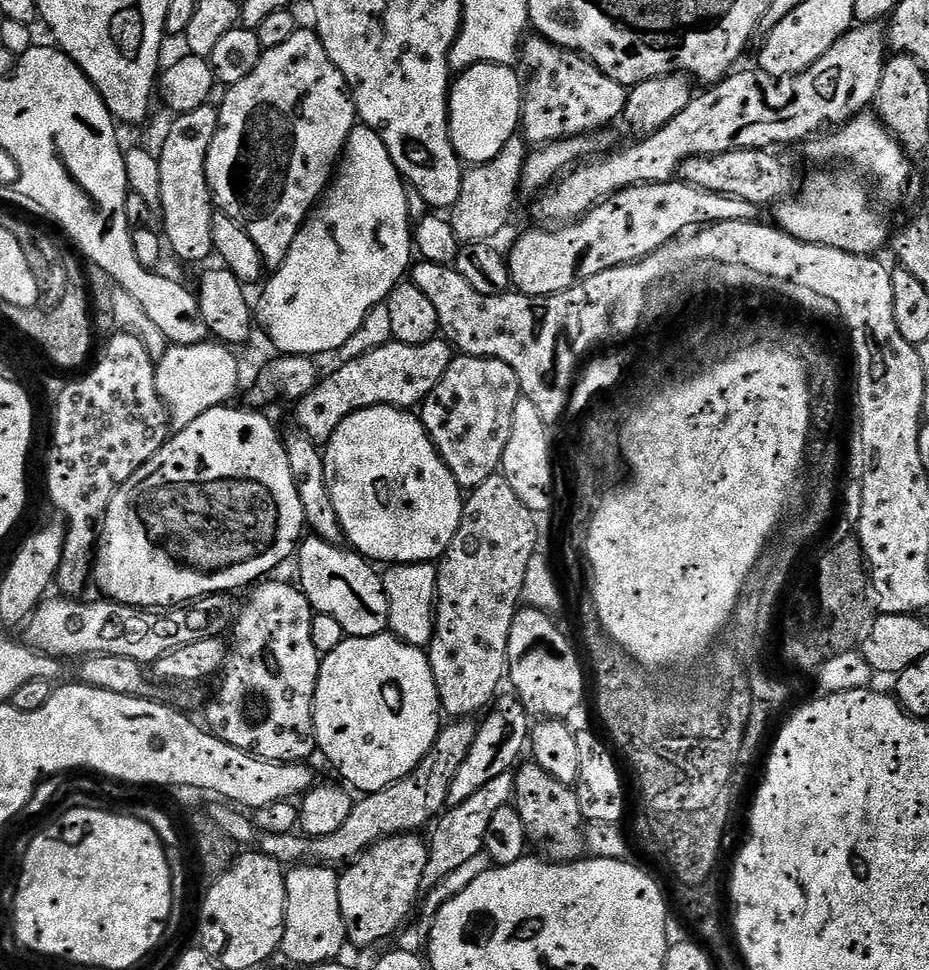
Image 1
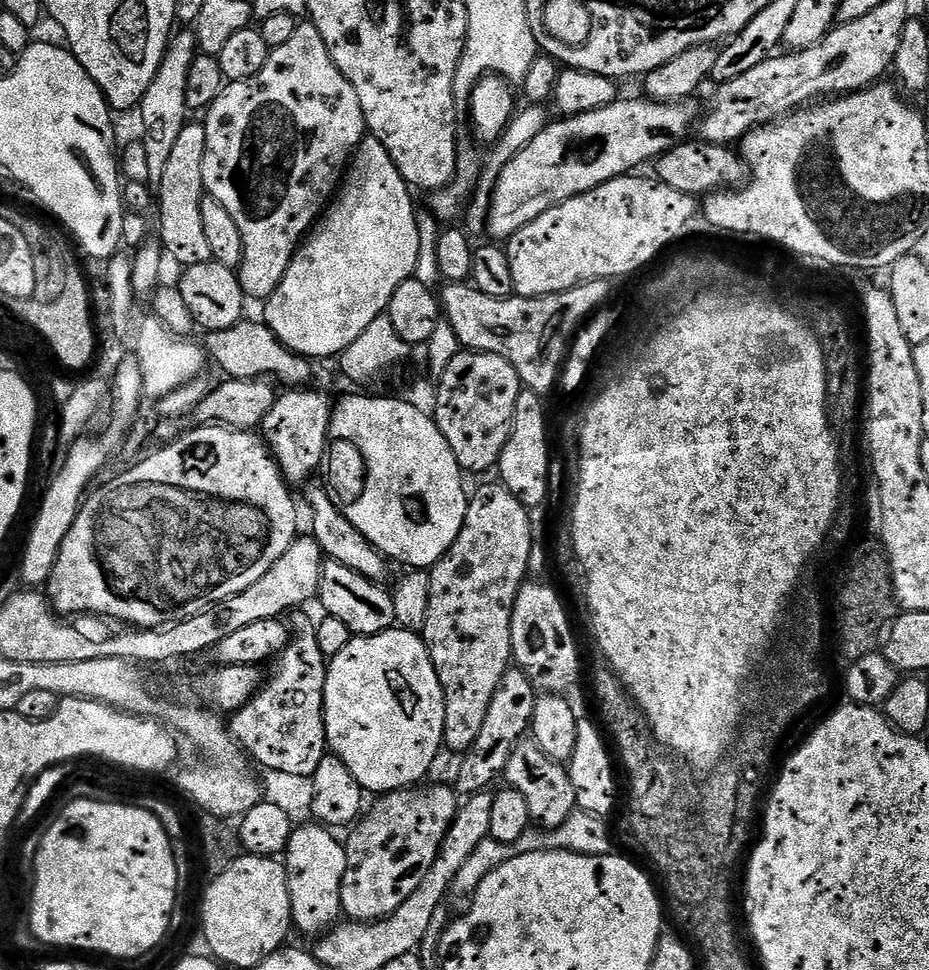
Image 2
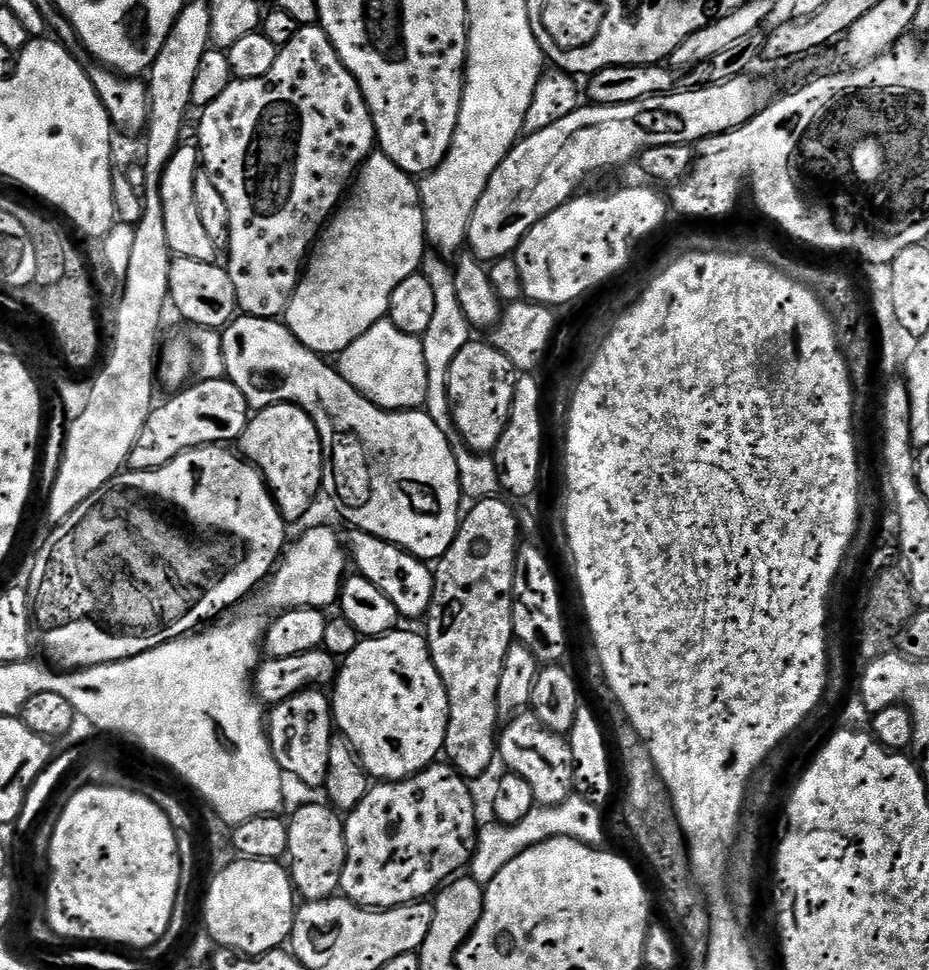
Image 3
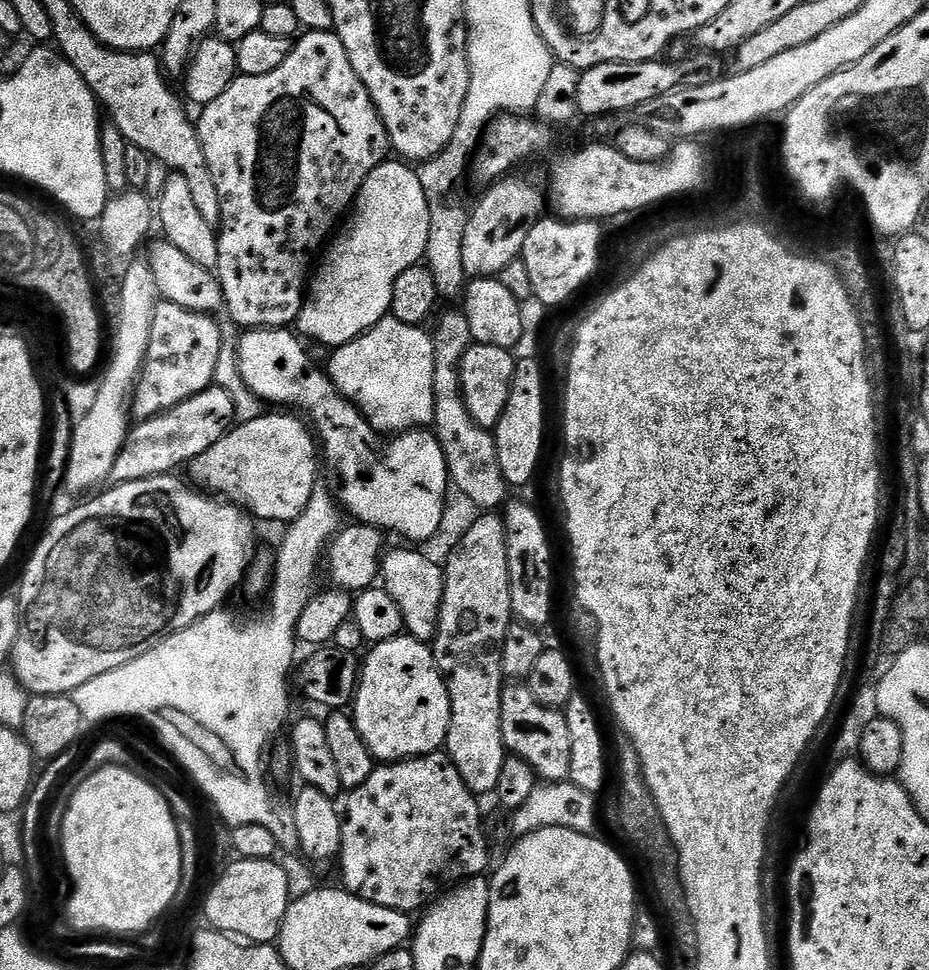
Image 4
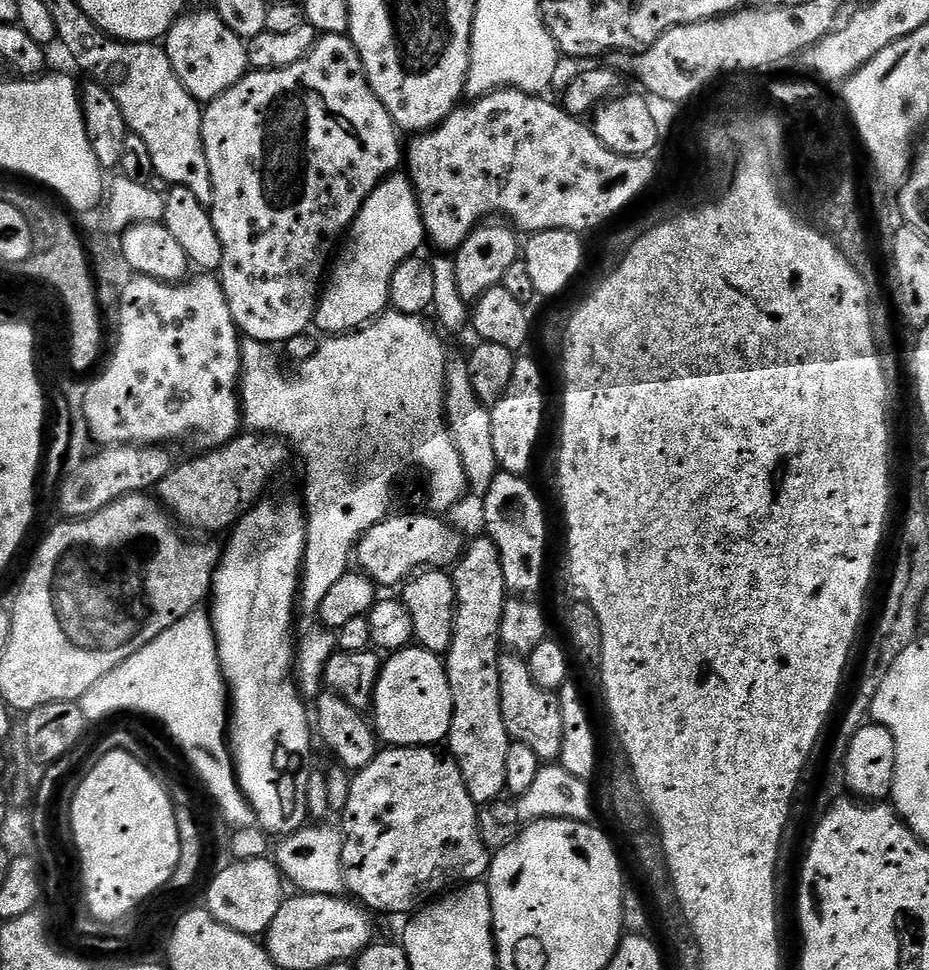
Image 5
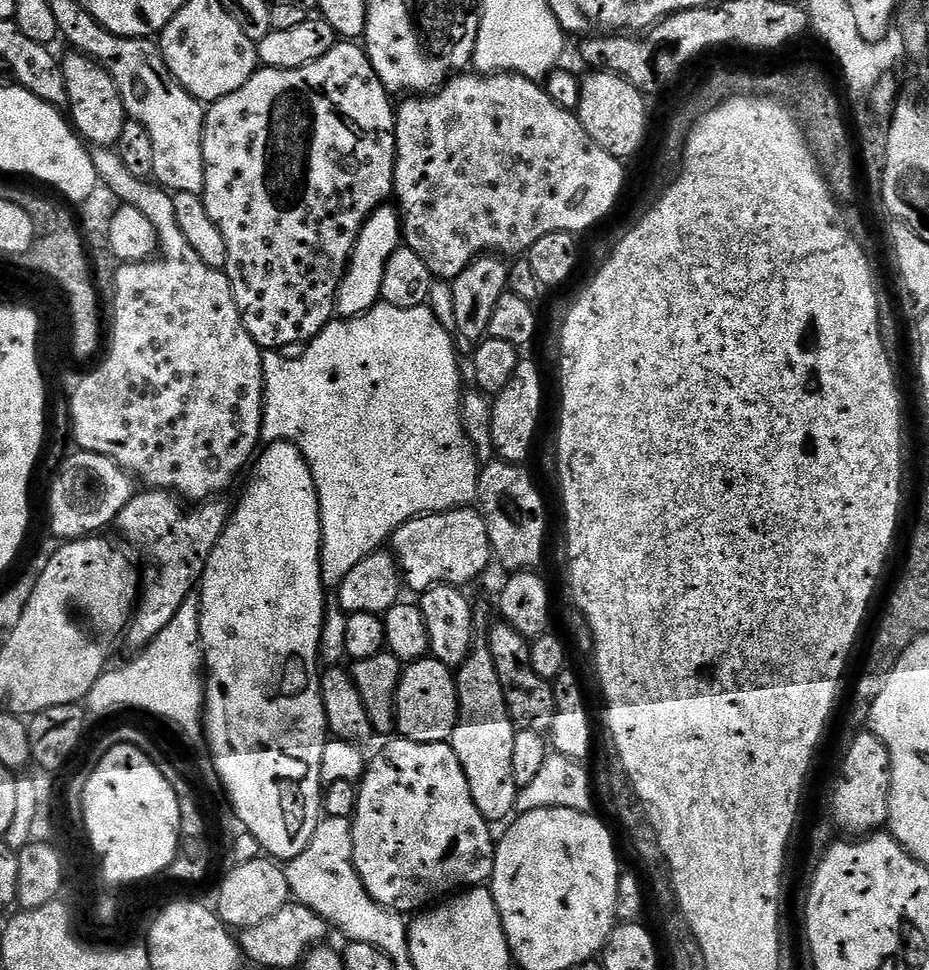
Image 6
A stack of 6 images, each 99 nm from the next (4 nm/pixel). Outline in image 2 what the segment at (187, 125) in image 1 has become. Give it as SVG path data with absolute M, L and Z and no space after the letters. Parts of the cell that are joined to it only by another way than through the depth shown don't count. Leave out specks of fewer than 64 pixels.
M189 122L178 134L174 151L166 162L162 182L158 185L158 208L160 204L159 243L169 257L172 256L180 266L201 264L212 259L210 242L202 226L202 202L205 198L202 166L206 158L206 130L203 123Z

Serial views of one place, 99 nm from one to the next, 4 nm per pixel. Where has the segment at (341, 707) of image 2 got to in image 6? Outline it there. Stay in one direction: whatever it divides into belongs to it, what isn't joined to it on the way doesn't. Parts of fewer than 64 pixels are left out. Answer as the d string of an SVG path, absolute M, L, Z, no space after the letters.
M431 658L415 660L405 667L396 695L396 732L403 739L447 744L459 718L460 703L453 669Z

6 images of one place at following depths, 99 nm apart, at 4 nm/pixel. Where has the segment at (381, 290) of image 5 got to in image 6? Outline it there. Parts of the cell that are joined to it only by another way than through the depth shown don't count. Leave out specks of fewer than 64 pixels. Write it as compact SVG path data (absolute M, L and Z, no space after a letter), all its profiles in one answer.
M381 206L370 214L370 218L362 226L356 239L352 256L348 260L348 268L340 283L336 295L336 311L341 317L361 316L381 303L382 274L386 274L386 262L390 262L390 254L402 244L402 221L395 207Z

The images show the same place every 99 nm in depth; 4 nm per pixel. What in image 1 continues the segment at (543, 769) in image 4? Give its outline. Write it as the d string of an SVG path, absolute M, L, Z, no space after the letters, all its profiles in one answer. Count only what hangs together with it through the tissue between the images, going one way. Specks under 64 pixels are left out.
M535 762L521 763L516 772L516 795L514 806L522 818L522 826L526 826L528 843L533 849L537 848L539 855L549 862L558 864L570 864L573 860L579 860L586 852L586 821L582 814L582 806L576 797L576 788L571 784L558 782L542 766Z

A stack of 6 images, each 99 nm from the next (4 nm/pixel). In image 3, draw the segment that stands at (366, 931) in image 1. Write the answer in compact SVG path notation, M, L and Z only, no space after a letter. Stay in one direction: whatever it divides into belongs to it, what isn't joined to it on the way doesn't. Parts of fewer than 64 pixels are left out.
M447 762L431 764L428 768L423 768L418 774L414 774L405 780L373 783L369 787L366 798L362 798L362 802L358 802L358 806L354 806L352 811L347 813L344 821L346 870L342 870L342 882L340 883L340 892L344 899L363 908L397 908L403 904L412 904L416 900L428 900L437 889L449 883L457 874L463 873L471 865L472 856L476 853L476 838L478 835L476 800L472 797L472 792L468 787L470 787L469 781Z

